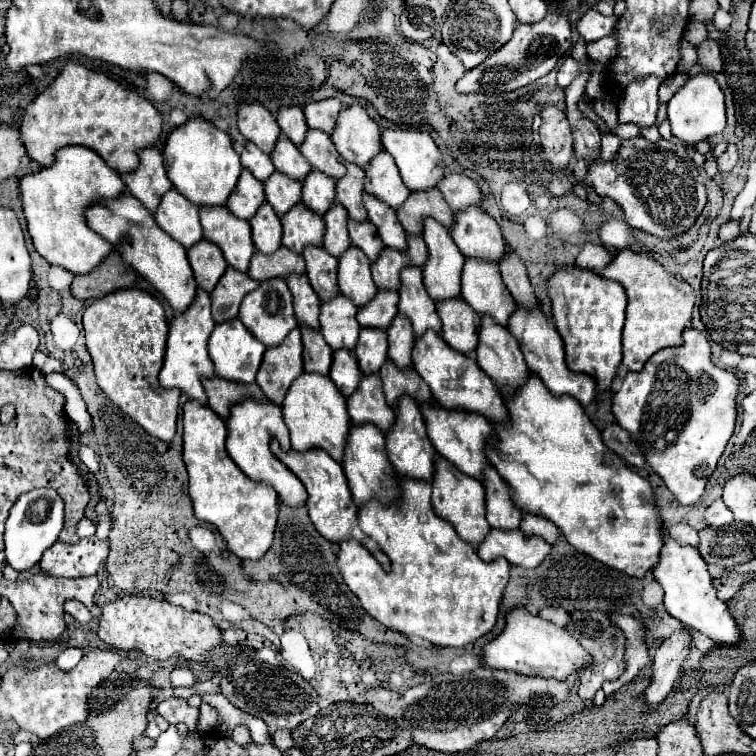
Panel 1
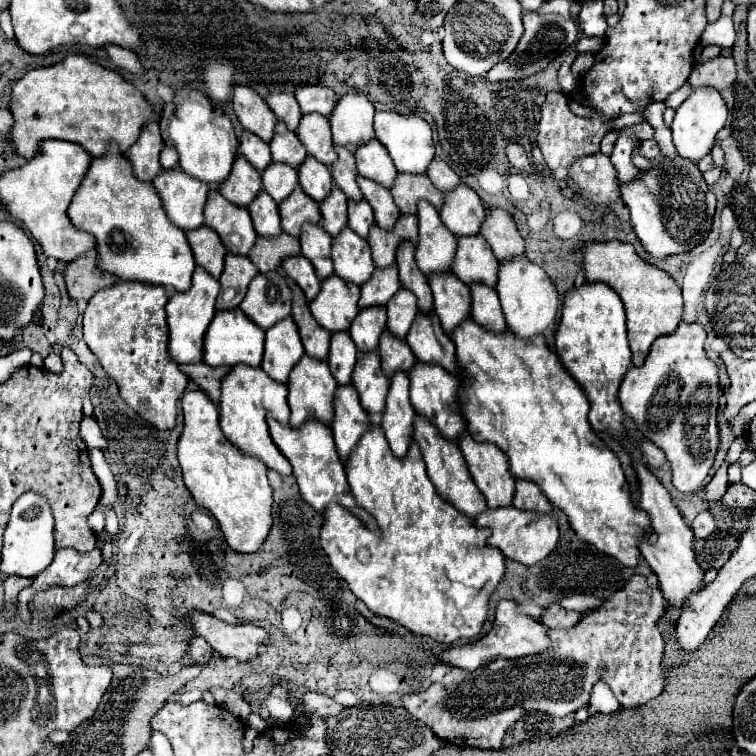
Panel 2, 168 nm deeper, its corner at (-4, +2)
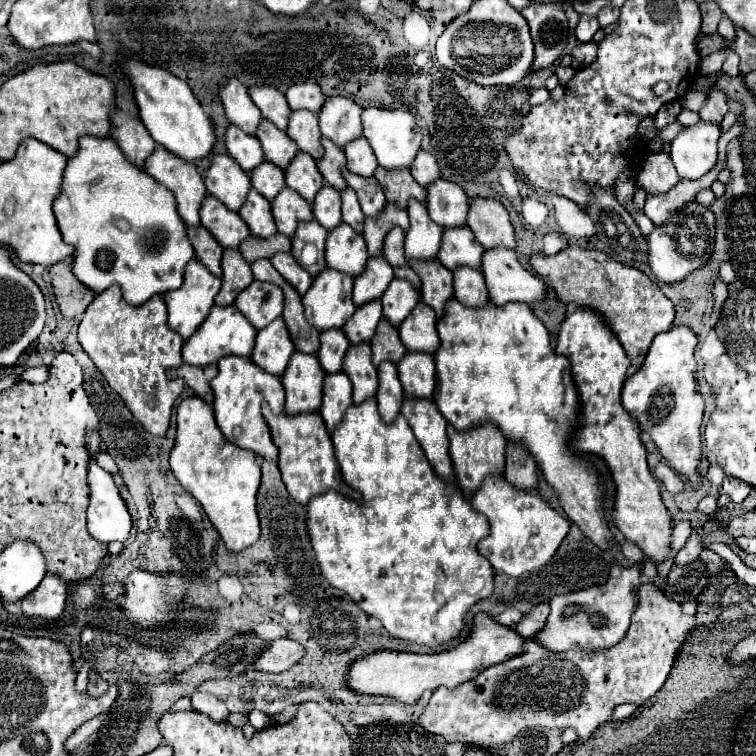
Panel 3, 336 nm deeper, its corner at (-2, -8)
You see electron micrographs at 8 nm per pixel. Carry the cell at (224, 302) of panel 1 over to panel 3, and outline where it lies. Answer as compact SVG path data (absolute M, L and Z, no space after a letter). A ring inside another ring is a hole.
M226 248L224 256L222 256L222 288L216 296L216 304L218 306L230 306L234 304L236 296L252 284L254 276L250 270L250 264L240 256L240 252L236 248Z

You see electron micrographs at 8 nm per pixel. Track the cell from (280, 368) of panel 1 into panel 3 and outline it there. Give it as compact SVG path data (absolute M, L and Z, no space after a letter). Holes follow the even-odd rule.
M282 318L272 320L266 328L258 330L252 360L274 376L282 376L286 364L294 352L294 344Z

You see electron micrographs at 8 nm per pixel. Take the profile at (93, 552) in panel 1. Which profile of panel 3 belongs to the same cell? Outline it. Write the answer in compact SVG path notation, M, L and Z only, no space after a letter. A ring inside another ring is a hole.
M46 576L40 582L40 588L22 600L22 612L30 618L56 620L66 606L66 584L58 576Z

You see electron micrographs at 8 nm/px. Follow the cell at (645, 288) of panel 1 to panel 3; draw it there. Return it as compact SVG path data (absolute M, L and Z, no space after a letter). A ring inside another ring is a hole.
M568 246L554 256L532 254L530 266L550 286L562 304L574 302L580 308L598 312L608 328L620 340L624 352L632 360L628 376L632 376L644 362L650 342L656 334L670 330L674 320L674 304L660 292L660 288L640 270L628 268L600 250Z

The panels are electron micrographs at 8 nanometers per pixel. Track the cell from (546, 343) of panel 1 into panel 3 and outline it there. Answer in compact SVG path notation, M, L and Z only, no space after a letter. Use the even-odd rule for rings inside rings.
M498 246L486 250L482 254L482 274L490 300L498 306L508 302L524 302L532 306L546 294L544 282L516 260L512 248Z

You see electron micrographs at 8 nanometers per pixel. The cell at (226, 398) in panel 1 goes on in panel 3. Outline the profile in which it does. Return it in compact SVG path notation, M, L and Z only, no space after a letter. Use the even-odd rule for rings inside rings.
M182 364L180 368L176 368L176 374L182 376L186 380L186 384L202 400L206 400L208 404L212 404L212 400L214 400L214 394L212 394L212 388L210 388L210 380L216 376L216 372L218 372L216 364L210 364L206 368L196 368L196 366L190 366L190 364Z

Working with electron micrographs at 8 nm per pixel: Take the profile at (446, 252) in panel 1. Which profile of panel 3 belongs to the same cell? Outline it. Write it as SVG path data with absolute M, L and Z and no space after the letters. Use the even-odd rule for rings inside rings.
M408 200L408 218L410 228L404 238L404 252L406 258L418 258L418 260L432 260L438 254L442 228L432 222L428 216L424 204L418 200Z

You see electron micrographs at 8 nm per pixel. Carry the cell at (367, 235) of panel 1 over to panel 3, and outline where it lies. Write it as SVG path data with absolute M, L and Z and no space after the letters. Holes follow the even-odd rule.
M352 188L342 190L342 220L344 220L346 224L350 224L356 232L362 232L364 214L362 214L362 208L360 208L360 204L358 204L356 192L354 192Z

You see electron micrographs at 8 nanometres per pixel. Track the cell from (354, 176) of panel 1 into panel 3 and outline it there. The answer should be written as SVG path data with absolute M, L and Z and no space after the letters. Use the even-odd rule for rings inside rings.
M322 138L322 146L324 146L324 156L320 160L316 160L320 174L332 188L346 190L348 186L342 178L342 168L346 166L344 152L336 144L332 144L332 140L328 140L328 138Z

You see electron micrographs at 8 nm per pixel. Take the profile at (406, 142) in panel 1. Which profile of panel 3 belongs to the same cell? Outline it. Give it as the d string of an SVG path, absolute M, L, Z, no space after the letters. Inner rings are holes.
M364 108L362 110L362 134L370 142L376 160L388 170L408 168L420 150L422 134L416 132L416 118L408 110L390 110L390 108Z

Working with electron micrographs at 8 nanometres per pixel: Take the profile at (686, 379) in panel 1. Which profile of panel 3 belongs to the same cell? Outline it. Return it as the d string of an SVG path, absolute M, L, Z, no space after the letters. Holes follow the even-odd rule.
M674 326L668 332L658 334L652 340L642 368L626 380L622 390L624 408L638 418L640 428L656 442L666 464L682 474L694 488L702 482L698 464L702 456L700 422L704 412L704 398L700 396L698 382L694 378L696 344L698 336L688 326Z

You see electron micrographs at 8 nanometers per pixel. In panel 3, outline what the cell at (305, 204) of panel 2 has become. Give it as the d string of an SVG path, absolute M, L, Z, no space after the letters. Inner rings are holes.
M284 188L272 200L272 216L276 228L284 236L292 236L296 232L296 224L300 220L312 220L312 206L292 188Z

